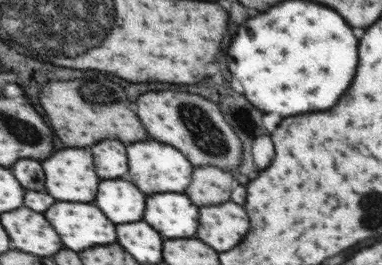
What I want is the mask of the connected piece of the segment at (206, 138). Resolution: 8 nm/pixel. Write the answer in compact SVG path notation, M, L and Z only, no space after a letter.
M149 91L137 97L137 117L145 131L163 143L179 149L193 165L213 165L221 169L238 169L243 157L243 143L225 121L220 107L209 99L183 91Z

